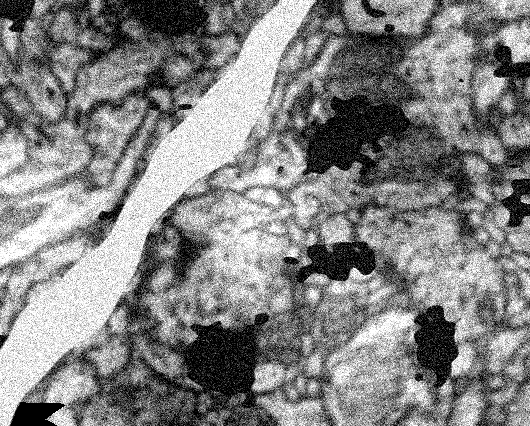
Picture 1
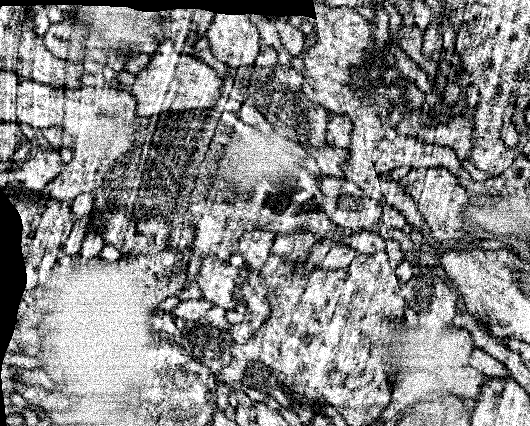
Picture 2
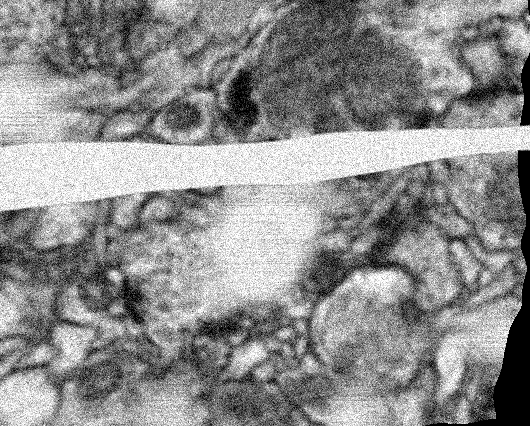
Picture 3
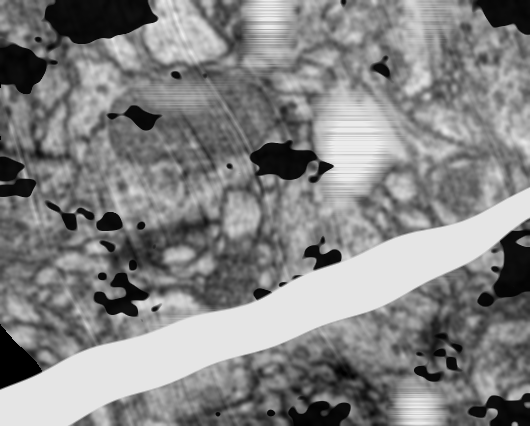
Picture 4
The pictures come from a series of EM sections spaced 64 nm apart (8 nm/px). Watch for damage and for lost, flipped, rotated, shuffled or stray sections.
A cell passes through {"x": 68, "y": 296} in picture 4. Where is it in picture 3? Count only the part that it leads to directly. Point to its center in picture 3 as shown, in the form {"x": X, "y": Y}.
{"x": 463, "y": 258}

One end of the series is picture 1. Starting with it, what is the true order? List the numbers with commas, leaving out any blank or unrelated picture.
1, 2, 3, 4

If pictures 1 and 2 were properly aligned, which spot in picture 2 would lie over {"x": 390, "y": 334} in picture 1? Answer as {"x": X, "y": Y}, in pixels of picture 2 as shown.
{"x": 159, "y": 366}

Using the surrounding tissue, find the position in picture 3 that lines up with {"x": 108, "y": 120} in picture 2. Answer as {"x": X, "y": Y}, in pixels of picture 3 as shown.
{"x": 401, "y": 8}

